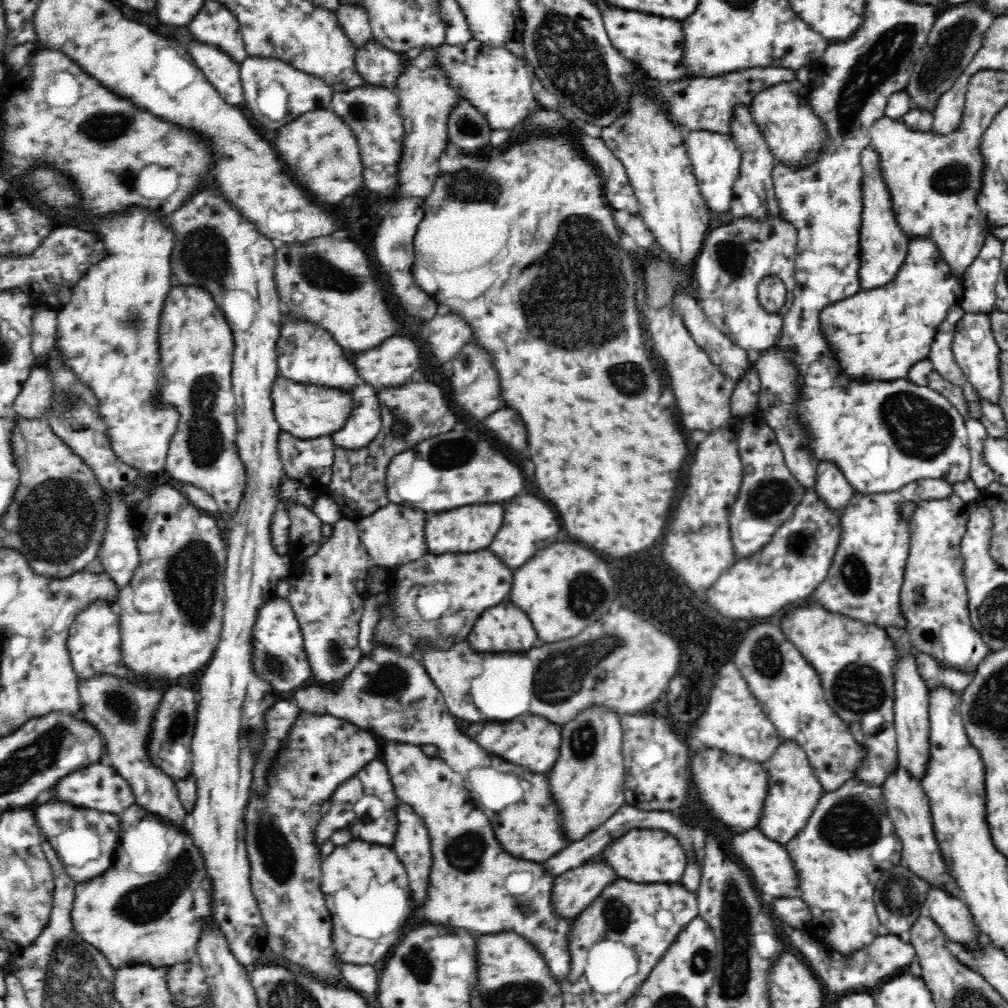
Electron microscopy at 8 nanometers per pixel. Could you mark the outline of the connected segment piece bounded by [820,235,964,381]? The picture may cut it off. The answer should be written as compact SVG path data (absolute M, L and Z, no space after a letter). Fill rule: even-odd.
M930 235L915 236L909 240L905 261L890 282L826 305L820 315L821 329L846 374L860 381L906 380L915 363L929 358L938 326L962 298L963 275L952 273Z

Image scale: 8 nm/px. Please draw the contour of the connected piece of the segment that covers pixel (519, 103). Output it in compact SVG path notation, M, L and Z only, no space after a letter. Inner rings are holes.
M473 38L456 46L443 43L436 47L436 54L439 54L438 60L450 77L450 83L456 85L466 95L466 100L486 116L492 128L514 128L524 122L532 108L536 108L536 94L532 90L528 66L523 57L516 56L510 48L487 45Z

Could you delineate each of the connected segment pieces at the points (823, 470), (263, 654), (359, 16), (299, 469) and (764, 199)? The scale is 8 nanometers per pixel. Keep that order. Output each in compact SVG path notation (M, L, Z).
M822 459L817 464L817 493L830 507L843 510L857 491L846 479L844 471L830 459Z
M279 597L260 608L254 637L254 667L276 691L288 692L312 679L312 667L304 648L302 629L288 599Z
M339 1L334 11L340 21L340 27L354 41L356 48L362 46L366 39L371 39L371 26L365 6L362 3L342 3Z
M282 431L278 436L278 450L288 479L317 491L325 490L330 484L336 450L330 436L300 440Z
M738 106L737 112L730 122L730 132L742 154L740 176L734 182L734 196L730 211L735 218L751 216L765 219L778 215L779 204L772 176L776 162L748 108Z

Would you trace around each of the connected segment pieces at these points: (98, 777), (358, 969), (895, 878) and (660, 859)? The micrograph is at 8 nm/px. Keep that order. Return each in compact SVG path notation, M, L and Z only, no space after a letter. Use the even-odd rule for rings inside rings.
M107 762L94 763L88 768L72 772L66 778L60 780L60 783L47 793L47 796L54 797L54 799L62 799L62 801L72 801L74 805L82 805L86 809L96 809L97 811L114 815L119 815L128 806L136 804L136 796L134 796L134 791L132 791L132 787L130 787L126 777L118 773Z
M344 962L341 967L344 980L348 986L358 993L362 992L366 1002L370 998L378 998L378 982L380 980L380 965L366 964L358 966Z
M901 865L883 875L882 880L875 886L876 910L879 921L888 928L888 934L899 936L902 932L910 931L920 916L930 888L928 883Z
M630 830L620 840L608 846L604 852L604 860L618 872L620 878L650 884L650 882L680 882L684 868L686 868L686 850L682 848L680 840L674 838L666 830Z

